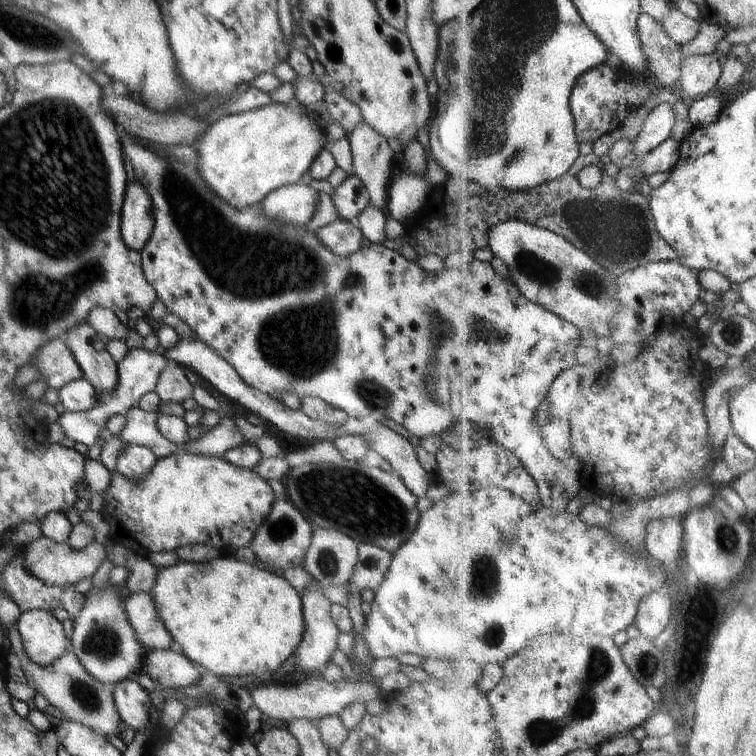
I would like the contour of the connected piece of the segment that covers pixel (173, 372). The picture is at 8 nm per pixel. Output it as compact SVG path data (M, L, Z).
M170 361L170 364L160 372L155 392L162 402L182 403L192 397L193 386L186 378L180 364Z

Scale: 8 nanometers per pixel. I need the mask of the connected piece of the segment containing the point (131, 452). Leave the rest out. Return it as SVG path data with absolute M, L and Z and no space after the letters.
M126 444L116 458L115 468L124 478L132 478L137 482L144 474L148 474L148 470L154 466L156 460L157 456L146 446Z

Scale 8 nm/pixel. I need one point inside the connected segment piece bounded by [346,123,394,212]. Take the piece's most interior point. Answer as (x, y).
(372, 157)

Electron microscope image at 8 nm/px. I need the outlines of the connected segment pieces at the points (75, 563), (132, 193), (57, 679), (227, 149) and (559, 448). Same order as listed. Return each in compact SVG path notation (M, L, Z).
M43 536L33 542L26 543L22 547L22 558L24 558L22 564L30 574L33 574L44 584L58 585L62 588L64 586L76 586L82 578L91 579L98 567L104 562L104 559L107 558L105 545L97 542L96 539L92 539L92 542L86 548L74 550L71 546L68 546L67 542L58 544Z
M130 181L125 188L120 230L124 244L134 252L141 252L152 236L152 200L148 196L148 190L140 182Z
M16 624L4 628L6 636L9 637L11 648L14 654L20 660L20 666L27 680L30 680L37 692L40 692L48 704L52 705L56 710L62 712L64 719L80 723L90 728L94 732L100 733L104 736L119 736L124 726L116 706L114 706L113 685L102 684L95 678L92 678L86 669L80 664L77 656L73 653L72 648L67 651L52 664L52 666L38 666L32 662L24 652L24 645Z
M292 100L289 104L273 102L251 111L222 115L192 144L199 154L194 168L228 204L236 208L261 204L274 190L302 182L318 152L328 146L316 120L310 120L304 110Z
M550 416L541 429L544 442L556 460L568 462L576 455L574 446L572 446L574 442L571 434L573 423L567 418L551 418Z

